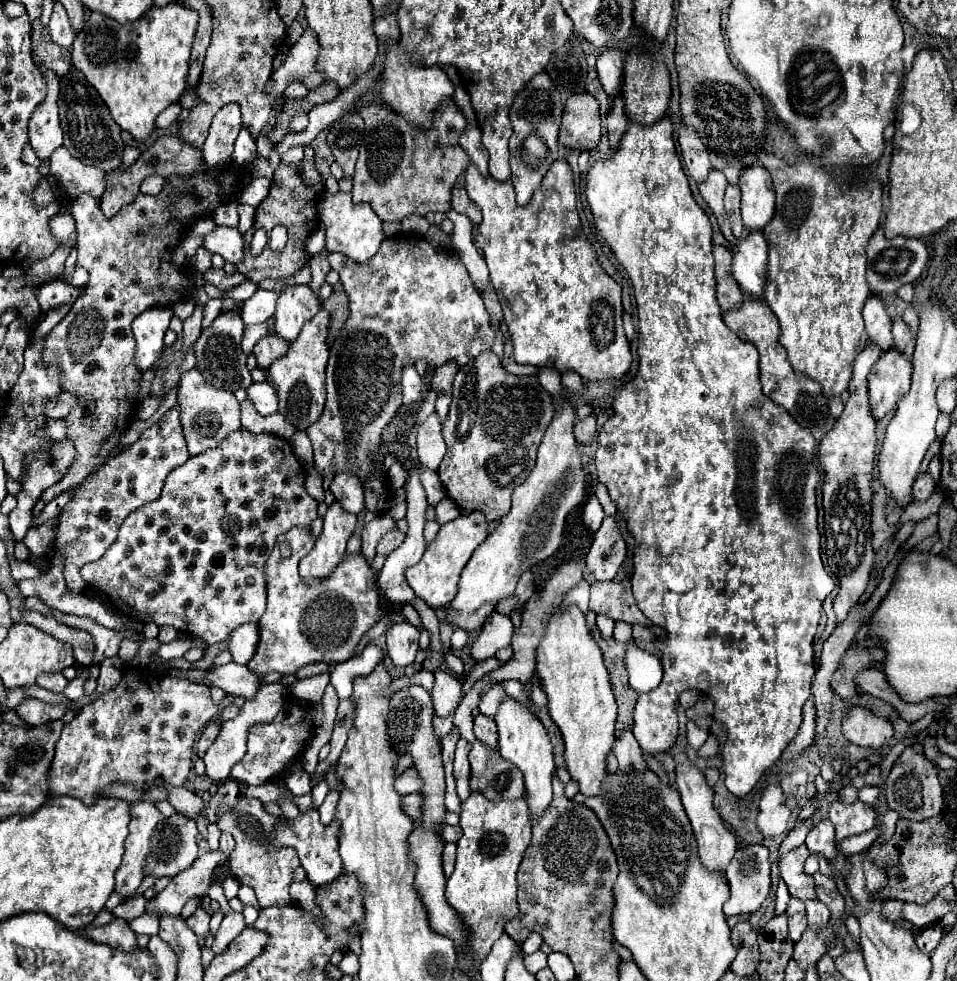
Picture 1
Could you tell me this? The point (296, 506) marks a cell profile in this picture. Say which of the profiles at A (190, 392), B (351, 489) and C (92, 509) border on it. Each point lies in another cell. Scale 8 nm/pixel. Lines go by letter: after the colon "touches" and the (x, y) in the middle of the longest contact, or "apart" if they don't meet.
A: touches (217, 446)
B: apart
C: touches (125, 518)

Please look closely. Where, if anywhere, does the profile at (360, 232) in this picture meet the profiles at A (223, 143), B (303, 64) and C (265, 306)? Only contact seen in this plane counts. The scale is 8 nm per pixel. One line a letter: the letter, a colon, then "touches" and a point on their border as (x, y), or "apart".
A: apart
B: apart
C: apart

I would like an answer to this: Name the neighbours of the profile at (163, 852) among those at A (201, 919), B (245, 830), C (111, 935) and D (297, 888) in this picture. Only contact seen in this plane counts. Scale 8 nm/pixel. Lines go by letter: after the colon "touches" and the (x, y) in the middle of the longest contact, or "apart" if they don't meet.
A: apart
B: apart
C: apart
D: apart

